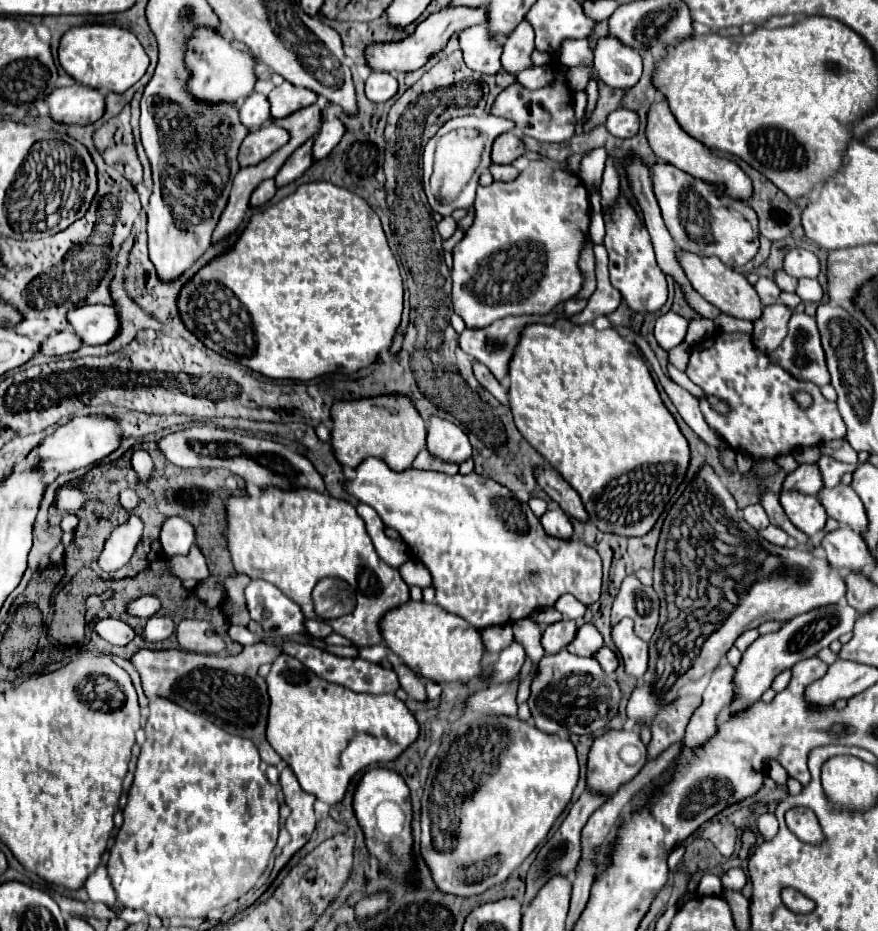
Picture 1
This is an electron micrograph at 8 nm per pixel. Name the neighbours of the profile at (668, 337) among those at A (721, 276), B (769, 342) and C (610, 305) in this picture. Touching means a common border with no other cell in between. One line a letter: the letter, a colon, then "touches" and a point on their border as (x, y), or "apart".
A: apart
B: apart
C: apart

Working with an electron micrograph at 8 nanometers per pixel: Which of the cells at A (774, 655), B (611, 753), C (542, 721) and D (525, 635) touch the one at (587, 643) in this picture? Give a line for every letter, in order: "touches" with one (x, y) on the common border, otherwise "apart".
A: apart
B: apart
C: touches (578, 656)
D: apart

